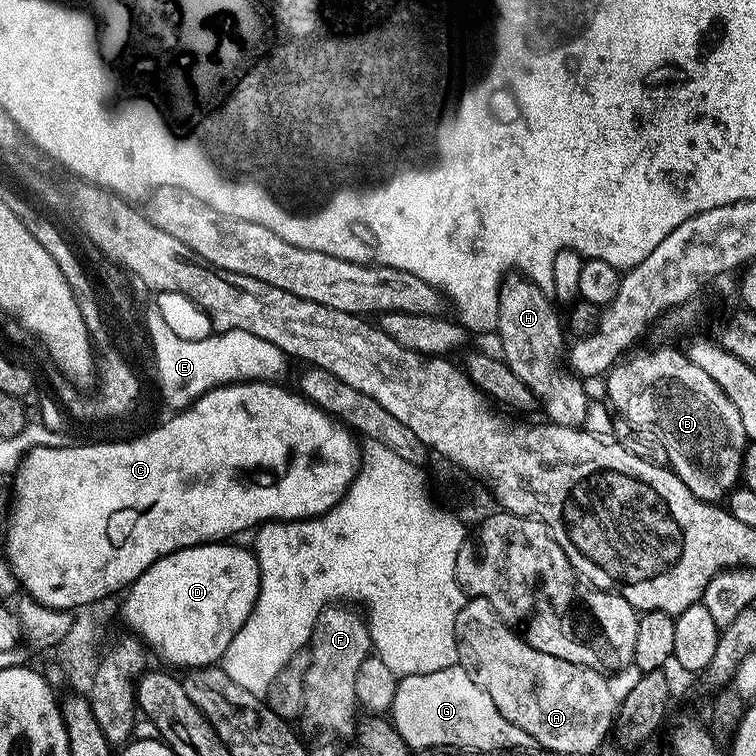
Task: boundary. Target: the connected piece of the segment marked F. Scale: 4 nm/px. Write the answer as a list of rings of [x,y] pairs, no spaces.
[[[323,608],[318,614],[310,641],[310,670],[306,670],[306,694],[302,720],[332,738],[357,735],[358,705],[354,681],[362,662],[373,651],[367,619],[352,608]]]

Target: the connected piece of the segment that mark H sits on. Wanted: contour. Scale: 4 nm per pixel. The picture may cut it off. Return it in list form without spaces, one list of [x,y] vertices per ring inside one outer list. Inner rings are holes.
[[[510,271],[504,276],[499,288],[498,298],[498,322],[496,323],[496,338],[500,340],[500,356],[510,370],[530,388],[532,393],[540,401],[542,410],[547,414],[545,416],[551,423],[564,425],[567,428],[581,427],[588,414],[588,400],[581,379],[575,378],[573,373],[560,360],[564,348],[564,322],[556,309],[555,303],[551,297],[541,290],[531,279],[522,275],[518,271]]]

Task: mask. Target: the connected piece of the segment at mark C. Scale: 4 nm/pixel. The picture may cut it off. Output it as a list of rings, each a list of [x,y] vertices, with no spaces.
[[[249,380],[223,384],[199,396],[187,408],[172,414],[165,424],[152,428],[148,436],[136,436],[133,440],[112,440],[109,444],[72,444],[69,448],[41,447],[33,449],[22,460],[14,473],[16,496],[11,497],[7,513],[8,541],[5,542],[6,559],[22,585],[23,591],[33,600],[51,608],[75,610],[87,603],[98,601],[107,595],[120,594],[142,575],[152,563],[162,556],[169,556],[183,548],[199,544],[214,544],[236,538],[239,532],[255,530],[261,524],[274,520],[313,520],[326,514],[348,492],[362,463],[362,448],[351,427],[331,417],[317,404],[305,400],[299,391],[283,388],[280,382]]]

